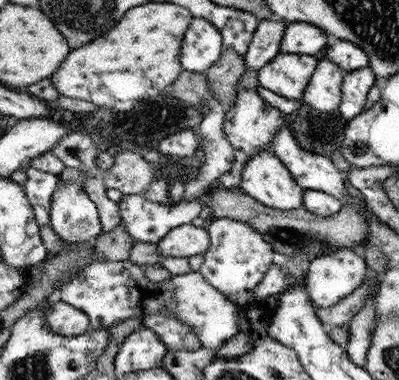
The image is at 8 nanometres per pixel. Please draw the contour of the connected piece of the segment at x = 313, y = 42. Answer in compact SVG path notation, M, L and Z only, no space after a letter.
M308 22L287 24L282 36L280 54L308 54L320 56L332 42L326 31Z

